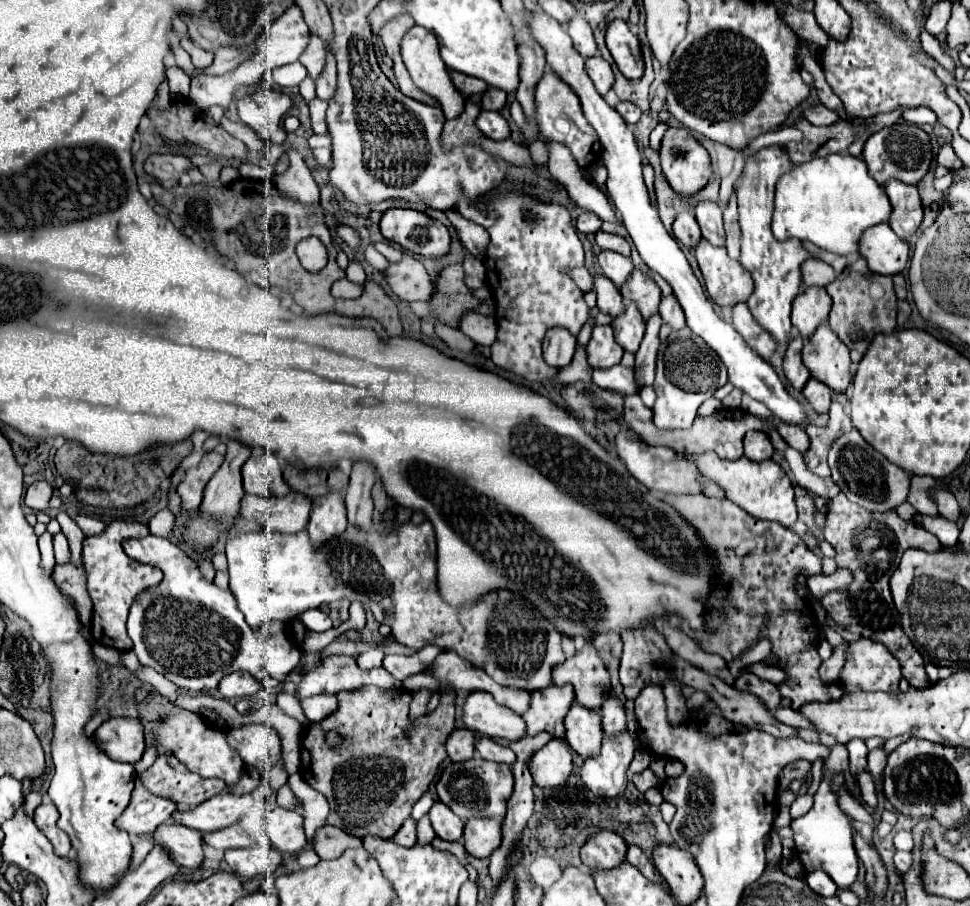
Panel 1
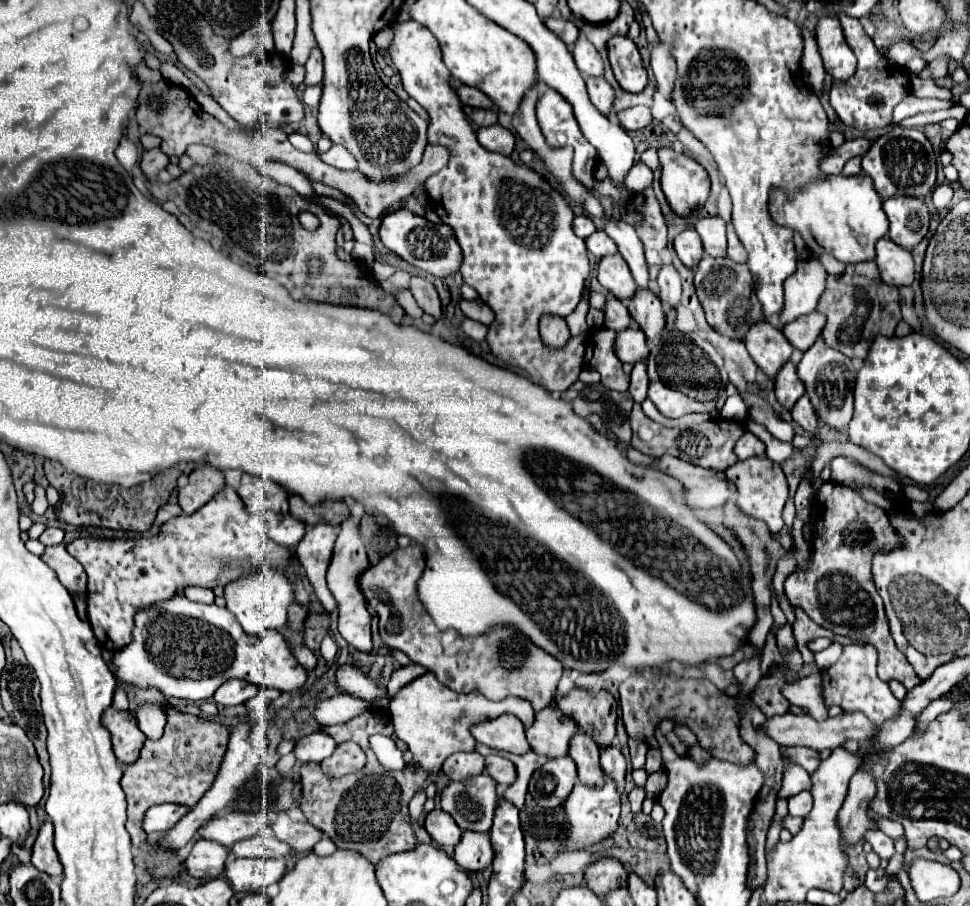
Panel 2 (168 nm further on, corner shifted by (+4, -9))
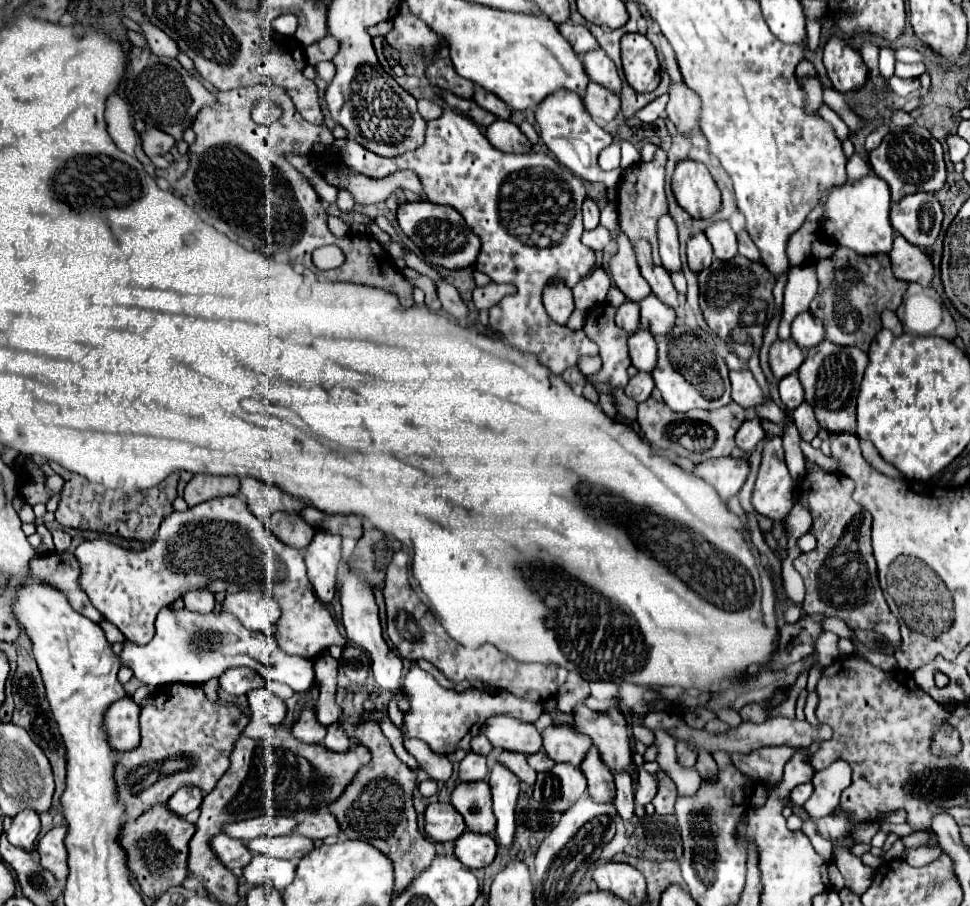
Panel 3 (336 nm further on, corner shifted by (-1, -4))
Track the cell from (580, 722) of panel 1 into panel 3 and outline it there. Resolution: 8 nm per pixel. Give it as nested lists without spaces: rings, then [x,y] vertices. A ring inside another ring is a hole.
[[[595,746],[587,752],[589,756],[583,760],[579,770],[585,774],[589,782],[589,796],[593,802],[613,802],[615,800],[615,784],[611,772],[603,768],[603,762],[599,760],[599,754],[595,752]]]

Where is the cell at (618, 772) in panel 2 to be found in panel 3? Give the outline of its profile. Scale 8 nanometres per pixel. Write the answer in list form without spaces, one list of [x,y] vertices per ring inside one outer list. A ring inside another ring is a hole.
[[[615,776],[617,796],[615,796],[615,808],[617,814],[623,820],[631,820],[635,816],[635,802],[633,802],[633,788],[631,788],[631,776]]]

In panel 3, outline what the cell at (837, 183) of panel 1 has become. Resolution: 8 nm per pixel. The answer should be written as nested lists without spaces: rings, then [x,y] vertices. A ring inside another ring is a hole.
[[[869,174],[857,182],[845,182],[843,186],[835,186],[829,194],[823,220],[831,224],[833,240],[841,246],[847,246],[863,256],[871,254],[887,254],[893,246],[893,226],[889,222],[889,206],[891,192],[879,176]]]

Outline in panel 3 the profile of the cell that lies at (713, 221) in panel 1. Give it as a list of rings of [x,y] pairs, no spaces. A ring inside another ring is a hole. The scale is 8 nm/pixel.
[[[719,220],[719,222],[711,224],[705,230],[705,236],[709,238],[713,252],[719,260],[729,260],[731,256],[737,254],[737,238],[727,220]]]

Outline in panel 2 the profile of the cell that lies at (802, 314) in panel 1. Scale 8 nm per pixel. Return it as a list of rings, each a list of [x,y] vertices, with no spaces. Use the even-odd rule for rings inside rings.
[[[812,311],[808,315],[804,315],[804,317],[798,317],[798,319],[790,321],[790,323],[786,323],[782,333],[786,335],[786,339],[796,349],[806,351],[806,349],[810,349],[810,345],[814,345],[816,337],[822,333],[824,325],[826,325],[826,317],[822,313],[818,313],[818,311]]]

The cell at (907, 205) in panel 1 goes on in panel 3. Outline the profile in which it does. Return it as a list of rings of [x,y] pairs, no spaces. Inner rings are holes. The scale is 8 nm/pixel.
[[[917,192],[891,208],[891,224],[907,242],[919,248],[933,246],[943,222],[943,208],[935,194]]]

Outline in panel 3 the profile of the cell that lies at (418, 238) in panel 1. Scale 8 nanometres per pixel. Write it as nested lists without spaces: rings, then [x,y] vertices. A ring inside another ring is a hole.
[[[403,202],[399,204],[397,210],[397,220],[405,236],[409,236],[425,254],[425,260],[433,266],[447,268],[447,270],[457,270],[457,268],[467,268],[473,266],[481,240],[475,236],[475,232],[465,224],[463,216],[451,208],[451,206],[441,206],[433,202]]]

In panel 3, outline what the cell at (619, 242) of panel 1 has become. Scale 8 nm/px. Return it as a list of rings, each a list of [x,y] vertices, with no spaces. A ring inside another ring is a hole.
[[[597,226],[595,230],[589,230],[589,232],[585,230],[583,236],[581,236],[581,242],[585,246],[593,248],[593,252],[601,252],[601,250],[605,250],[611,244],[611,234],[609,234],[607,228]]]

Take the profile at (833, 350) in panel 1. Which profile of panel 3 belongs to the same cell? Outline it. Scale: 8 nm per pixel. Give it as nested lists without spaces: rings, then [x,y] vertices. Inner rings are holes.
[[[823,340],[819,346],[809,348],[805,362],[799,368],[799,380],[805,390],[805,402],[813,406],[815,418],[819,426],[827,432],[857,432],[855,424],[855,406],[857,394],[863,380],[863,372],[869,364],[869,358],[863,350],[855,346],[839,346],[831,344],[831,340]]]

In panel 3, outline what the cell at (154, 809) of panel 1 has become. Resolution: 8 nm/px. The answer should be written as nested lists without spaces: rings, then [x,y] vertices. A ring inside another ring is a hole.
[[[185,786],[185,788],[179,788],[171,800],[167,802],[167,806],[179,814],[179,816],[187,816],[191,810],[197,810],[201,806],[201,800],[203,800],[203,792],[201,788],[197,786]]]

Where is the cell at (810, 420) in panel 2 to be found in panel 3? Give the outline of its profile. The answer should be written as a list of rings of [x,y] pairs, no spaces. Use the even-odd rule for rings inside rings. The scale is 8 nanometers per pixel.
[[[803,402],[797,410],[793,410],[793,420],[795,420],[797,428],[799,428],[801,440],[811,442],[811,440],[817,436],[817,432],[819,432],[819,424],[817,424],[817,420],[815,420],[813,408],[811,408],[807,402]]]

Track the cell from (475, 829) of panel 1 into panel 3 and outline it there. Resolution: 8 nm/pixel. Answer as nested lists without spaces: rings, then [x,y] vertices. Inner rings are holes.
[[[463,832],[463,836],[455,840],[455,856],[469,870],[489,866],[495,854],[497,854],[497,844],[489,834]]]

